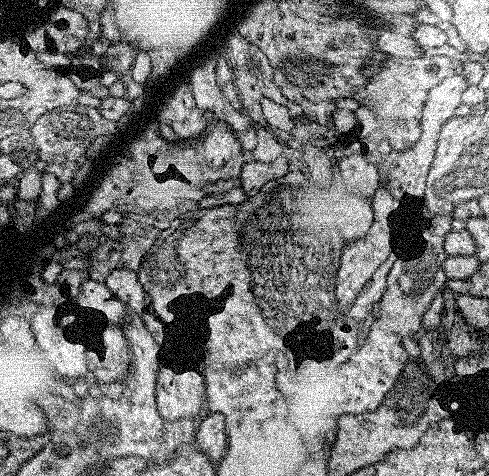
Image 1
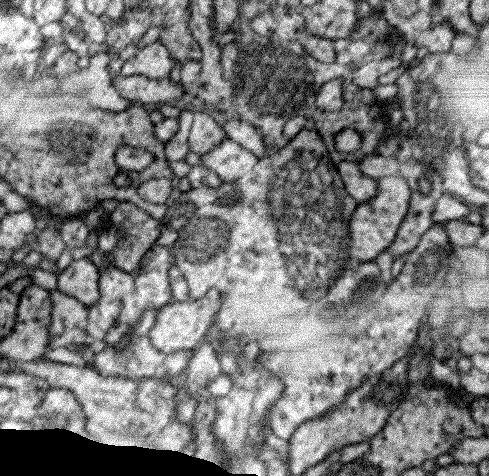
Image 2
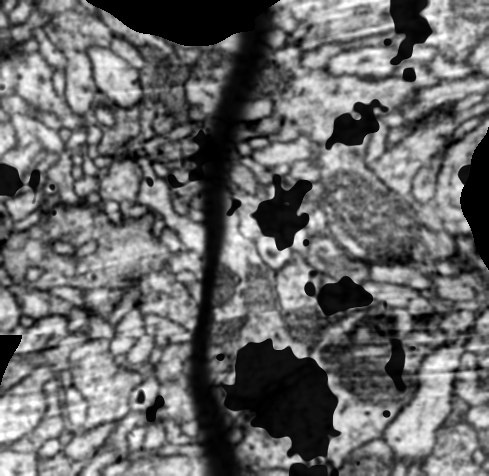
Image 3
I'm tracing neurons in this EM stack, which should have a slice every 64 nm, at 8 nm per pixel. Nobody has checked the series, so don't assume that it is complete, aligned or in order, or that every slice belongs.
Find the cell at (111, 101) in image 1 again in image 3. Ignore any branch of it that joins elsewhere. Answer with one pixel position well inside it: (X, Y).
(87, 185)

